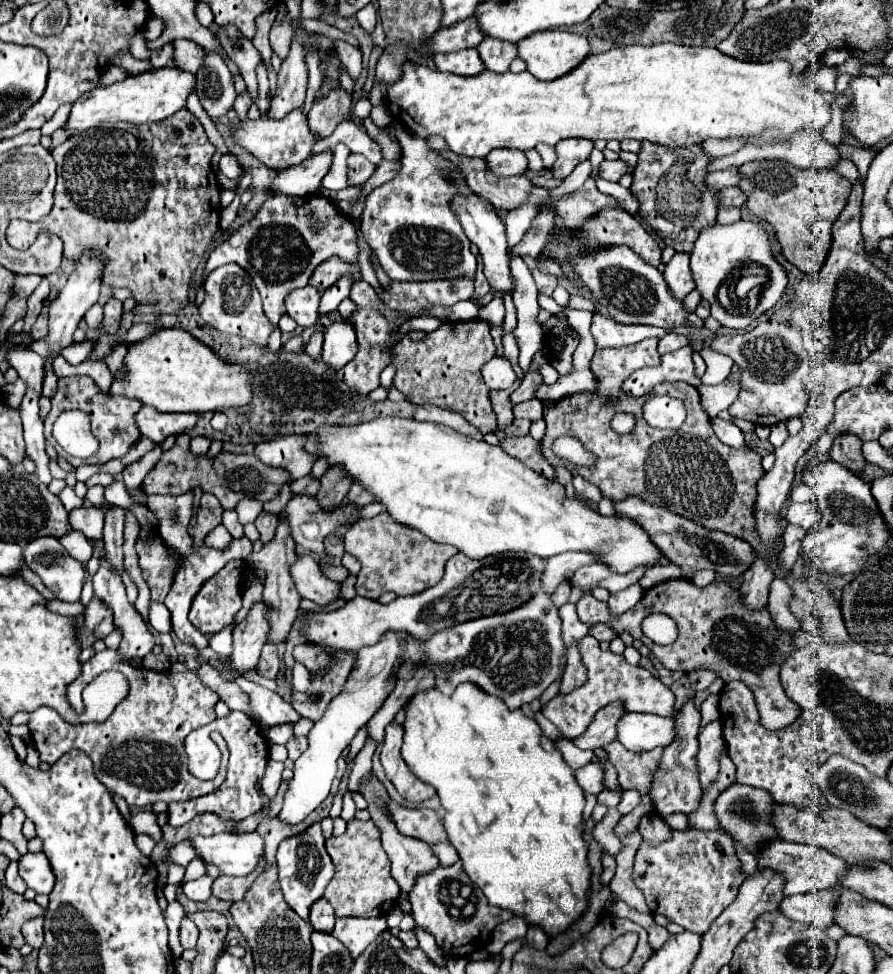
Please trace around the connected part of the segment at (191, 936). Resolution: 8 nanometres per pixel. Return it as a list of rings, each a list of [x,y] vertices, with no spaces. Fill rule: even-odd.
[[[186,916],[182,920],[182,926],[180,926],[180,944],[184,950],[190,950],[196,946],[196,940],[198,940],[198,932],[196,932],[196,924],[192,924],[192,920]]]

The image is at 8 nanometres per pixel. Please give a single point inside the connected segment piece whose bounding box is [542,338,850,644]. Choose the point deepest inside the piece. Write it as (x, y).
(689, 472)

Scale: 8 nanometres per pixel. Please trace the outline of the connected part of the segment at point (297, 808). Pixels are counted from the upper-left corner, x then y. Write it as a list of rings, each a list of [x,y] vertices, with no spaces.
[[[586,552],[556,554],[556,556],[546,560],[546,566],[544,566],[544,572],[542,572],[542,578],[540,578],[542,584],[534,592],[534,596],[526,604],[522,604],[522,606],[518,606],[510,612],[484,616],[484,618],[470,620],[470,622],[464,622],[464,624],[454,624],[450,628],[434,632],[428,640],[416,640],[406,632],[388,630],[376,644],[360,648],[358,654],[356,654],[356,664],[354,664],[352,672],[348,674],[348,680],[346,680],[342,692],[332,698],[332,702],[328,704],[328,710],[324,712],[324,716],[318,722],[314,722],[314,726],[308,734],[308,748],[294,762],[294,776],[288,782],[288,788],[286,788],[286,794],[284,794],[284,804],[282,804],[282,810],[278,814],[282,824],[294,826],[294,824],[304,822],[328,798],[332,780],[336,776],[336,760],[350,746],[356,732],[362,726],[368,724],[368,720],[378,712],[378,708],[384,704],[384,700],[392,694],[392,690],[396,686],[396,680],[398,680],[398,668],[404,666],[406,662],[414,662],[416,666],[426,666],[436,678],[434,688],[438,688],[442,694],[452,694],[458,684],[470,682],[470,684],[478,686],[480,690],[484,690],[486,694],[504,700],[510,710],[516,710],[516,708],[520,708],[524,704],[530,704],[532,700],[540,698],[552,682],[562,678],[562,672],[564,672],[562,620],[558,616],[558,608],[552,602],[552,594],[556,592],[558,584],[568,580],[580,566],[588,566],[588,564],[596,564],[596,562],[598,560],[592,560],[592,556],[588,556]]]

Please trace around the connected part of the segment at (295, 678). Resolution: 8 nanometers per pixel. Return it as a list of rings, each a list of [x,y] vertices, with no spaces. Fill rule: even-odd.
[[[294,662],[292,666],[292,684],[294,684],[294,690],[300,690],[300,692],[304,692],[310,684],[310,674],[300,662]]]

